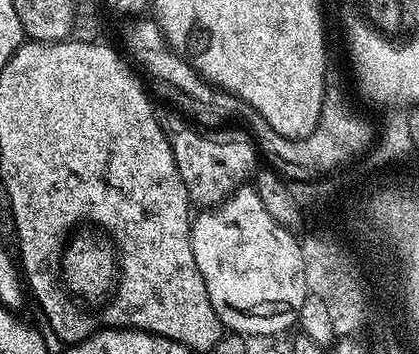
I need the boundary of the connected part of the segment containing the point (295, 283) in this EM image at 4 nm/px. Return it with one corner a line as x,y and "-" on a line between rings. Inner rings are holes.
250,185
239,186
221,203
199,210
193,216
190,225
192,253
204,277
212,309
216,309
216,317
220,317
223,328
243,337
277,336
282,333
278,331
286,331
297,324
301,305
308,294
305,281
305,265
308,259
306,255
302,256
302,247
288,227
275,220
264,209
255,188

